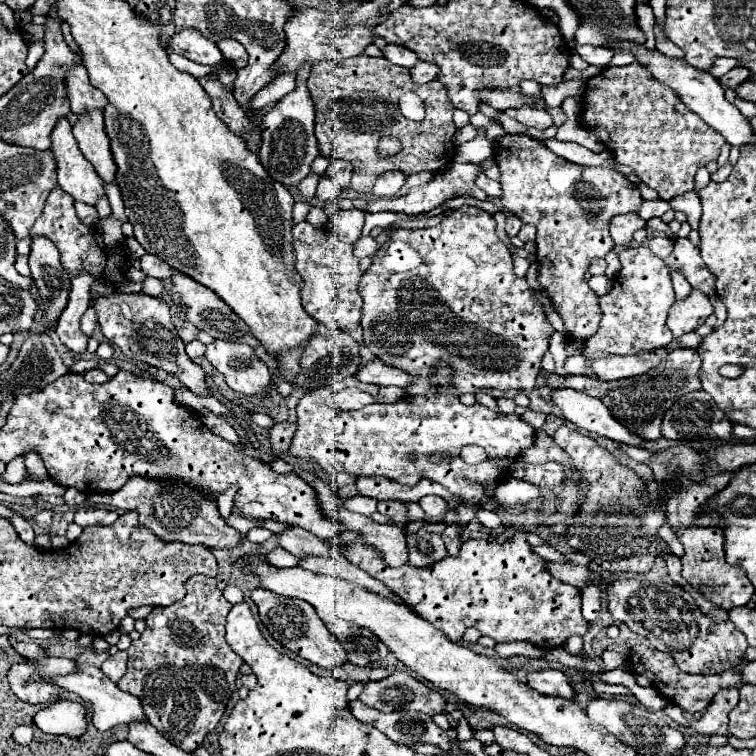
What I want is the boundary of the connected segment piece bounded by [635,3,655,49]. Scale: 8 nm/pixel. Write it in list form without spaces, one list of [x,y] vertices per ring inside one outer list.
[[[637,5],[637,23],[641,27],[641,31],[647,35],[647,47],[649,49],[655,49],[655,35],[653,35],[653,21],[655,21],[655,15],[653,15],[653,9],[649,5]]]

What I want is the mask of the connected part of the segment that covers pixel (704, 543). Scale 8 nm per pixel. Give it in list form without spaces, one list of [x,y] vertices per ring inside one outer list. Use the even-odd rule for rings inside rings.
[[[717,513],[711,515],[711,521],[715,523],[713,527],[687,527],[687,531],[681,531],[679,539],[685,547],[685,555],[681,557],[681,563],[683,563],[683,577],[699,591],[703,593],[709,601],[713,601],[715,607],[719,609],[725,609],[725,611],[731,611],[735,607],[743,607],[747,605],[747,601],[751,599],[753,595],[753,587],[751,587],[751,581],[747,579],[745,571],[739,569],[739,567],[733,567],[725,561],[725,553],[723,553],[723,543],[725,543],[725,537],[723,537],[723,531],[721,527],[717,525],[721,519]]]

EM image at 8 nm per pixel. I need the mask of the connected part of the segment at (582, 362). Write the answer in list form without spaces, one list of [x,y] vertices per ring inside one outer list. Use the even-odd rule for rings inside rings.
[[[574,355],[567,358],[564,368],[569,374],[583,375],[584,368],[588,366],[588,362],[580,355]]]

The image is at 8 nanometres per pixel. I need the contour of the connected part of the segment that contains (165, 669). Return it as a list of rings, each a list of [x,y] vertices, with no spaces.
[[[195,575],[187,581],[187,591],[189,593],[181,601],[169,607],[155,607],[147,615],[145,631],[127,649],[127,673],[117,681],[117,687],[139,697],[147,721],[155,725],[171,743],[191,753],[201,747],[207,733],[213,731],[223,717],[227,701],[235,691],[235,677],[243,661],[237,659],[225,641],[225,617],[231,611],[231,603],[223,597],[215,579]]]

